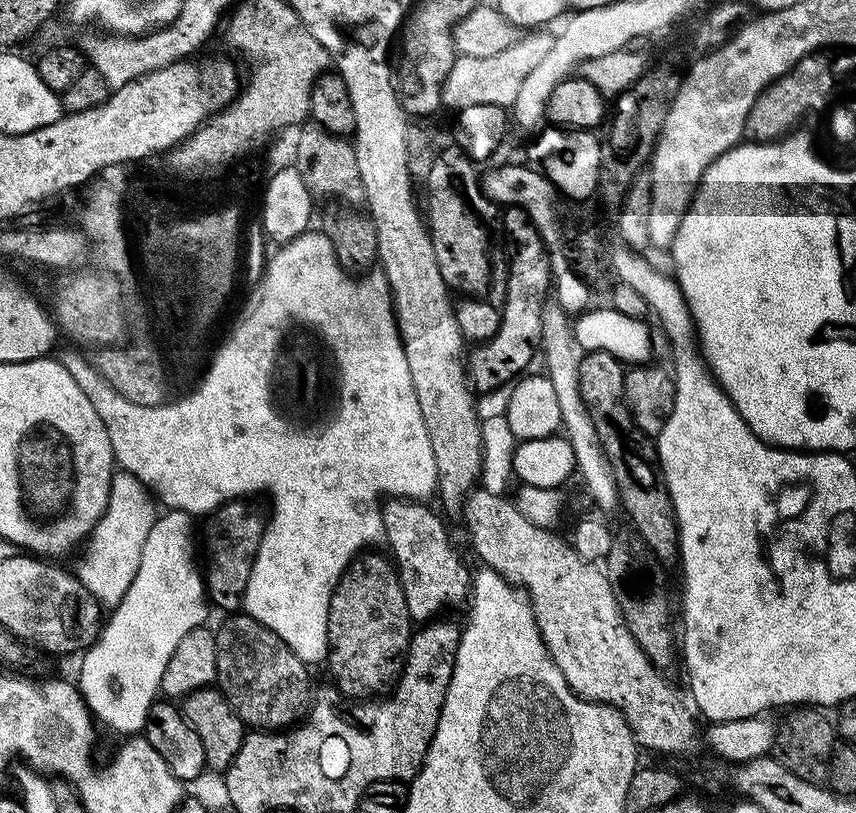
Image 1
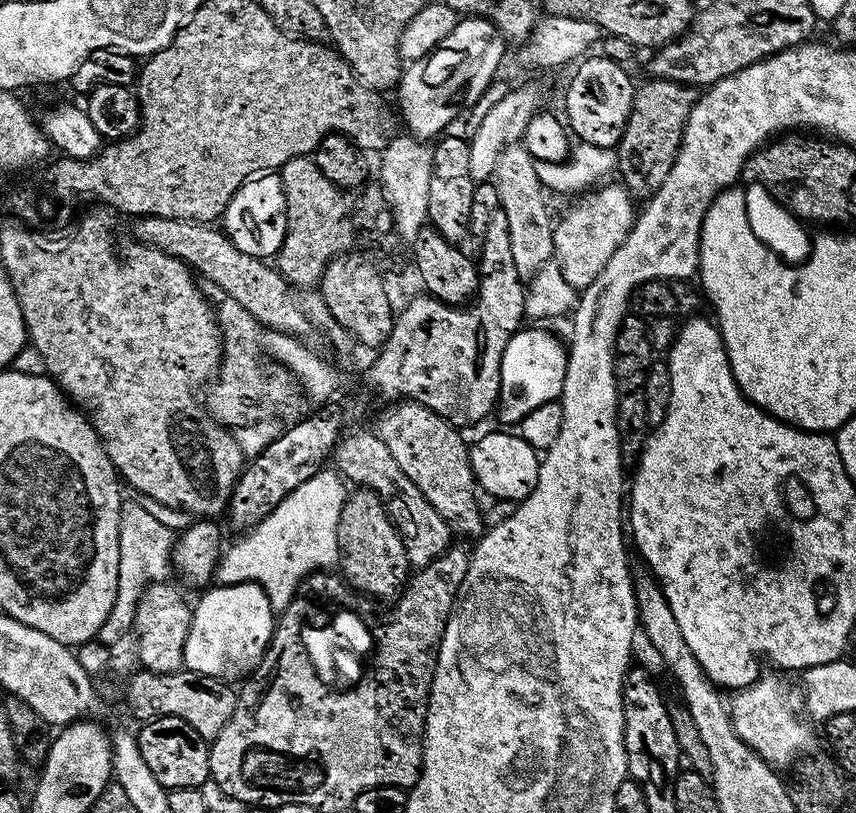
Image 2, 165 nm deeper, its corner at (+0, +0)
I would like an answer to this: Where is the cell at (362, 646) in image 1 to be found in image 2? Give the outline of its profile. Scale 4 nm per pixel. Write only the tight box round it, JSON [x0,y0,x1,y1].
[338,486,410,598]

